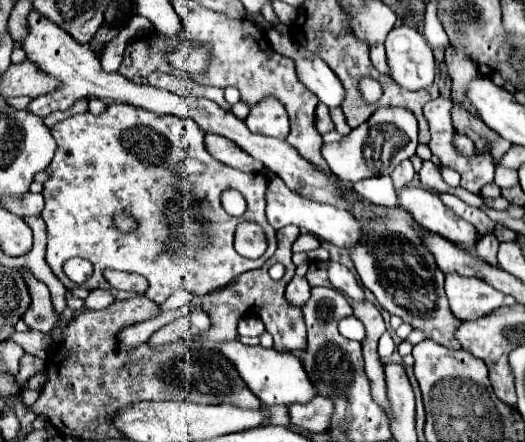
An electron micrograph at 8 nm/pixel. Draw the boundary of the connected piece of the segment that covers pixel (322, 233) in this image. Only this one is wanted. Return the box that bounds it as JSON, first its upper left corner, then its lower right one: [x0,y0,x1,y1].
[267,177,361,249]

